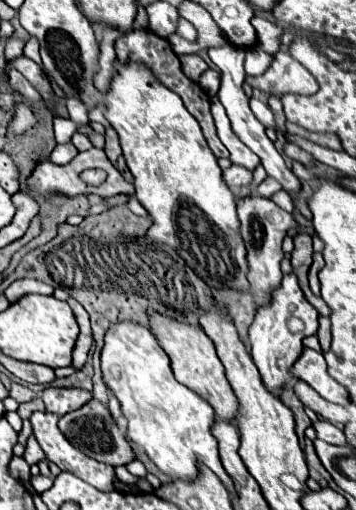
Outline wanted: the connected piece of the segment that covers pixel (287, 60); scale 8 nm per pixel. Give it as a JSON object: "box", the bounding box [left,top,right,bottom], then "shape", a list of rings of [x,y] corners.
{"box":[245,49,317,95],"shape":[[[283,49],[279,57],[275,57],[273,65],[257,77],[247,75],[245,81],[251,87],[257,87],[267,93],[297,93],[297,95],[313,95],[317,93],[317,81],[311,77],[307,69],[303,69],[289,53]]]}

